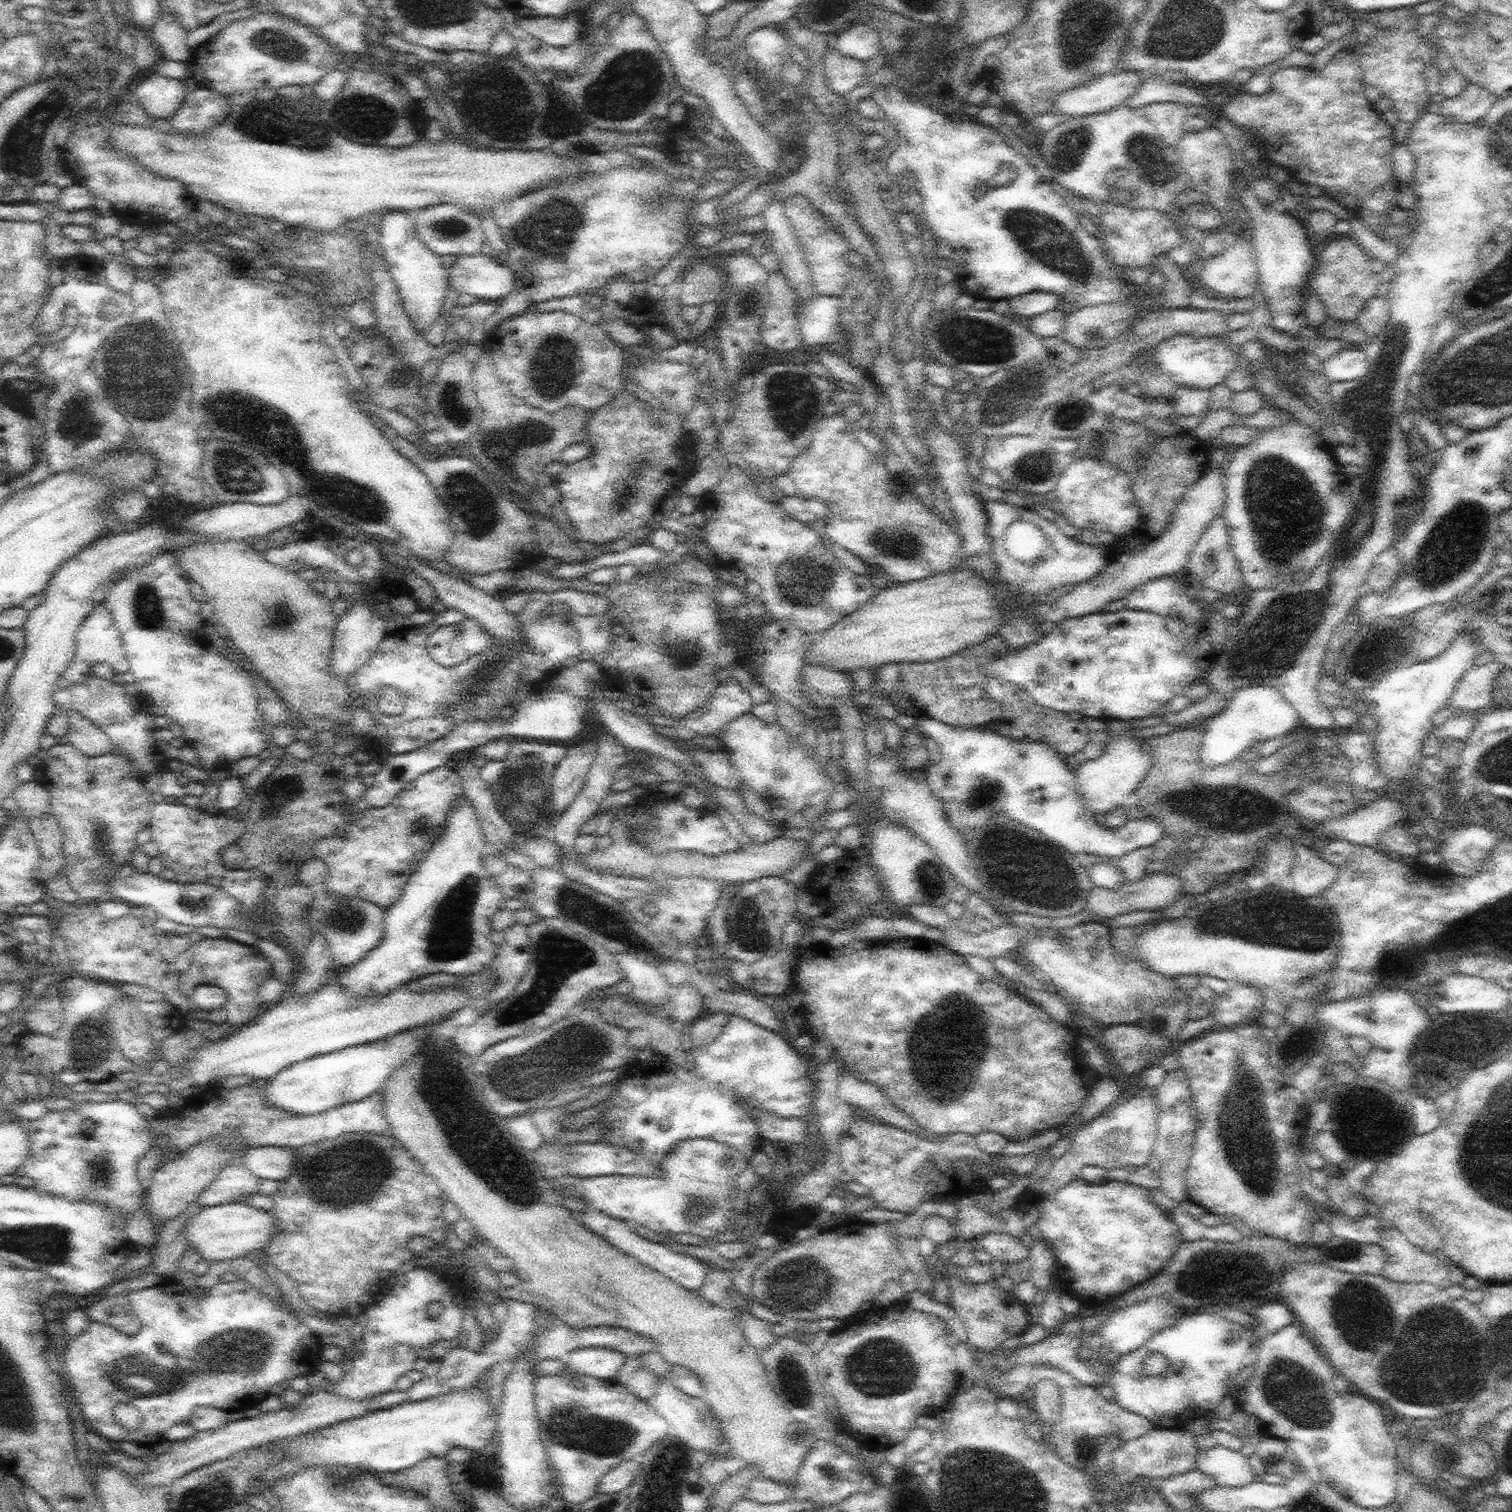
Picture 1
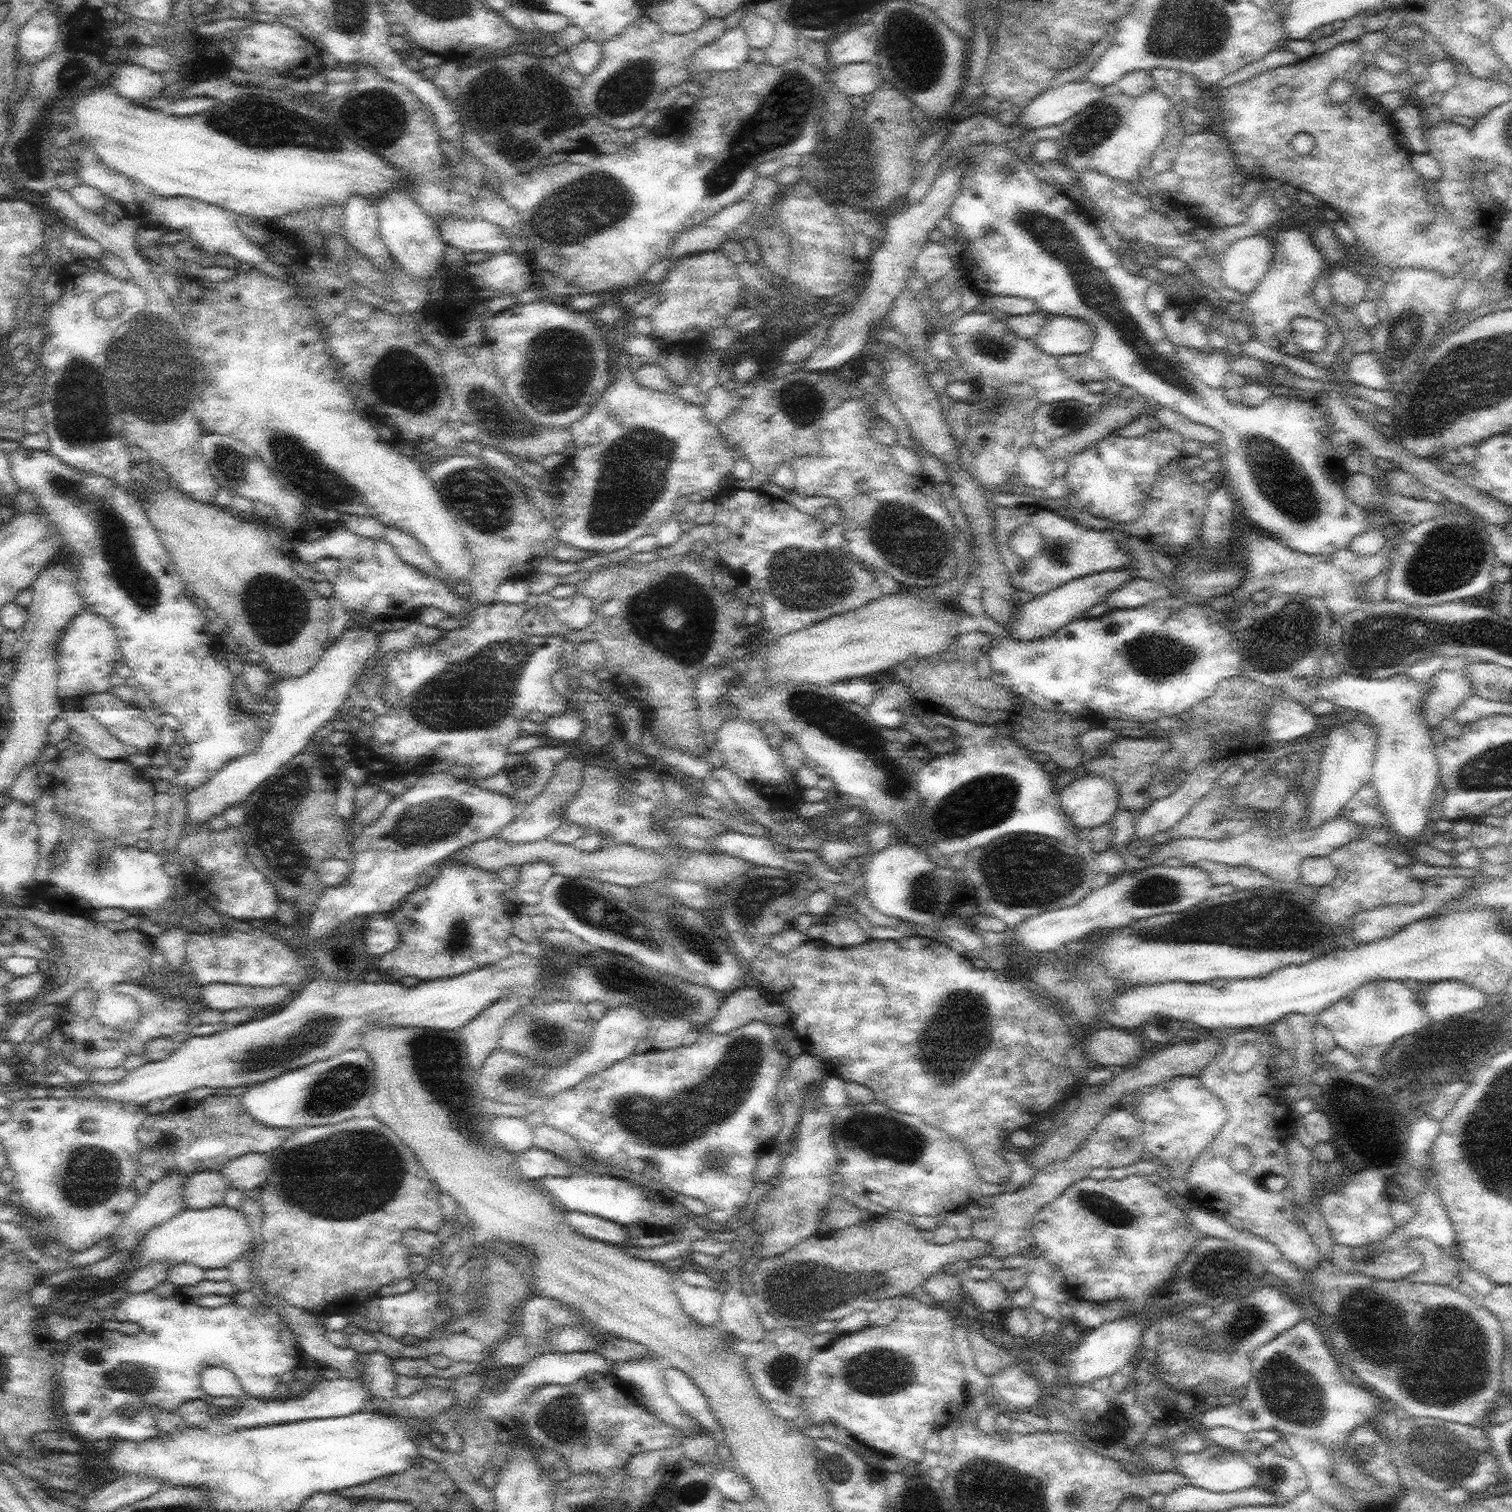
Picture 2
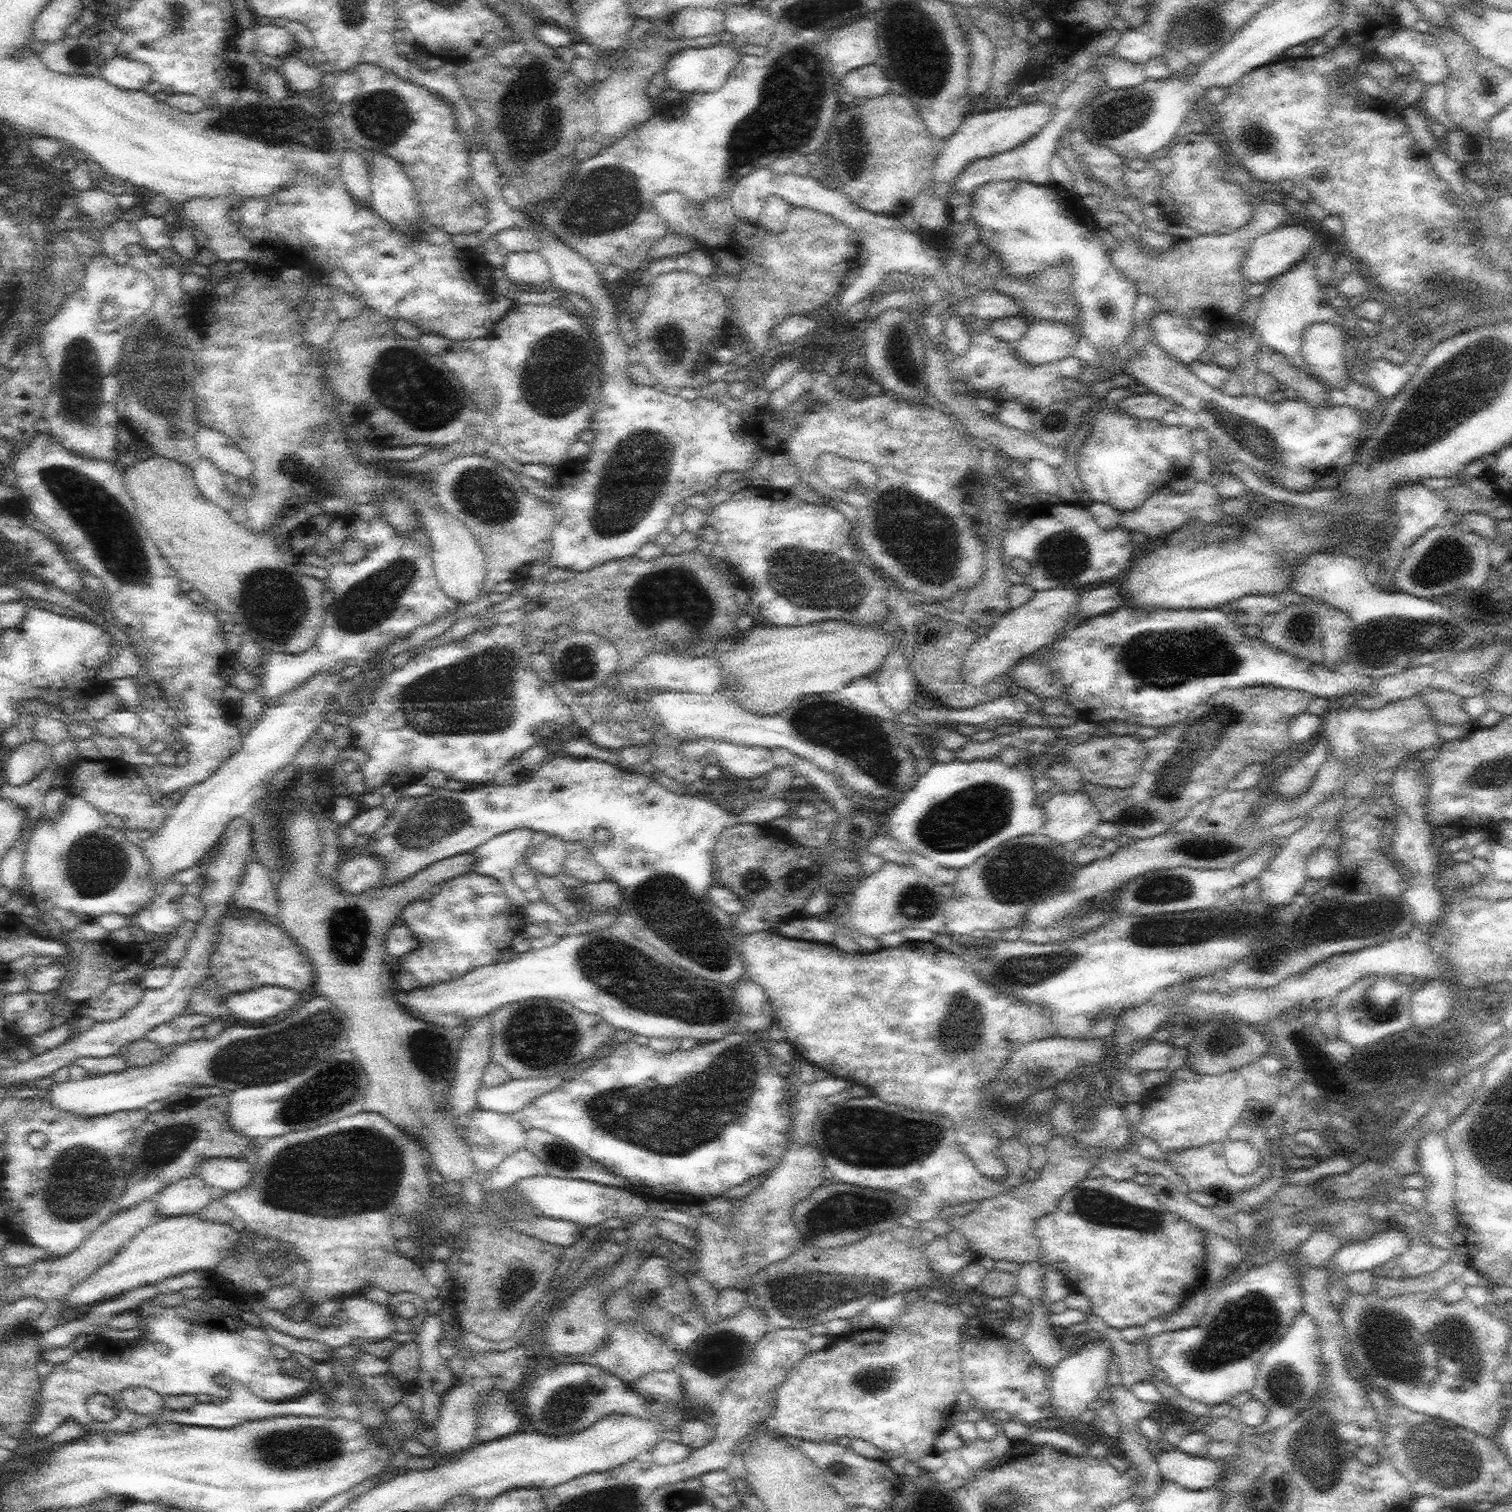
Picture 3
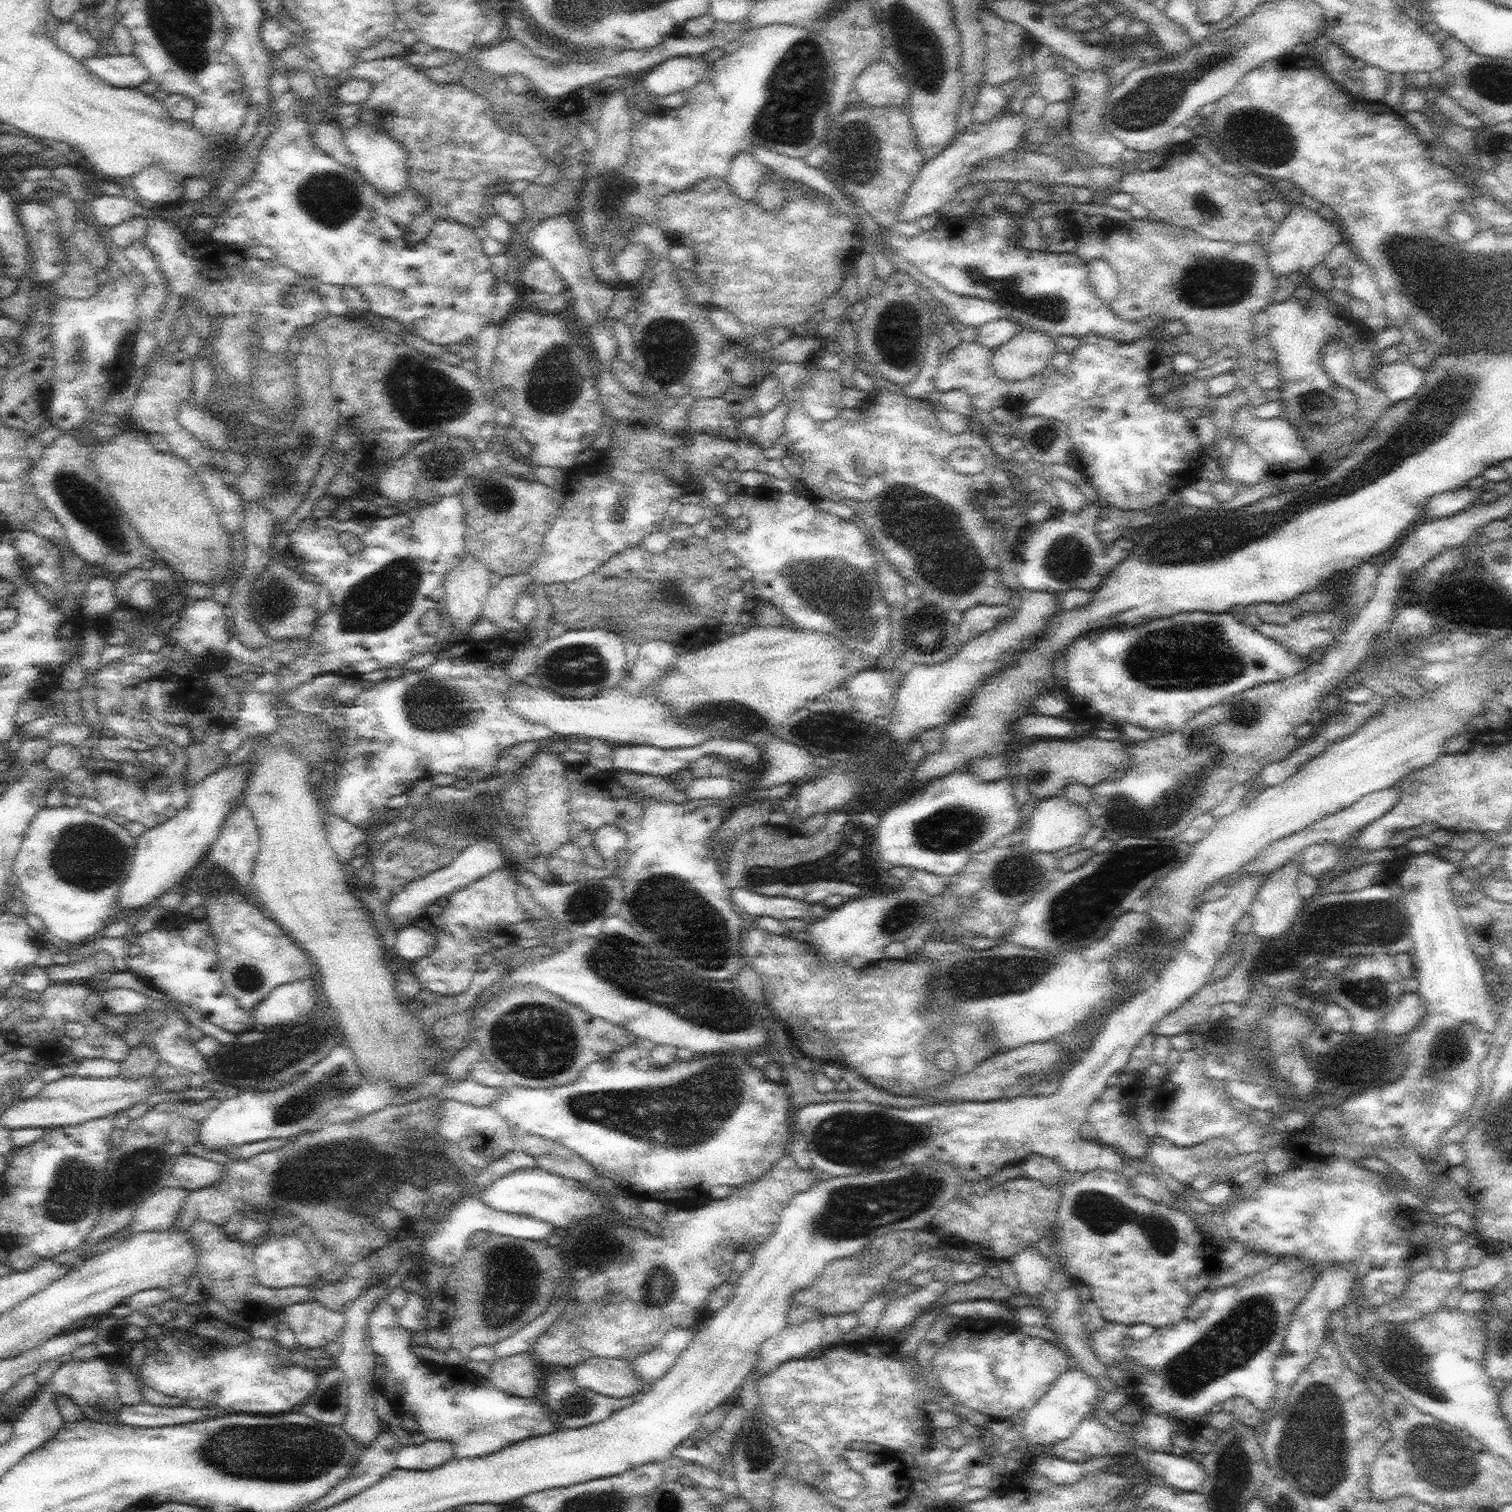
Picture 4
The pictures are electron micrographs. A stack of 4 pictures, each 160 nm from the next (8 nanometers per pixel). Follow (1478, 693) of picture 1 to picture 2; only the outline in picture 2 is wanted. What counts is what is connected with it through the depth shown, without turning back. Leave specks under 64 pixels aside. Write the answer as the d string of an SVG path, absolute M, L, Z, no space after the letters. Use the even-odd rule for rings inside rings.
M1442 668L1433 680L1433 690L1423 702L1423 713L1431 730L1439 730L1441 722L1455 716L1456 709L1475 694L1475 688L1465 669L1449 671Z

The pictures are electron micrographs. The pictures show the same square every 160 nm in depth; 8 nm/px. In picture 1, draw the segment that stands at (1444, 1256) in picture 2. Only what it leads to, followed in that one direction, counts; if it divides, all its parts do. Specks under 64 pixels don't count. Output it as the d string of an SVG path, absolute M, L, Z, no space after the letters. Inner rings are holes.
M1386 1228L1382 1233L1379 1245L1383 1246L1384 1252L1389 1258L1381 1270L1381 1274L1386 1278L1398 1282L1429 1282L1445 1289L1452 1285L1451 1272L1447 1264L1434 1253L1424 1252L1422 1248L1412 1244L1407 1236L1399 1232L1397 1228Z

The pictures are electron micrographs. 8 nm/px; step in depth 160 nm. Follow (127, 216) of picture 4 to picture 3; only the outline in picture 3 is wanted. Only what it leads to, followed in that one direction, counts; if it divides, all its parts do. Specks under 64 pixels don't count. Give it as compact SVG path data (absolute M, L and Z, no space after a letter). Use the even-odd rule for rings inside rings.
M101 189L81 190L73 196L74 202L89 217L92 217L100 228L105 228L117 220L123 213L118 206L116 197Z

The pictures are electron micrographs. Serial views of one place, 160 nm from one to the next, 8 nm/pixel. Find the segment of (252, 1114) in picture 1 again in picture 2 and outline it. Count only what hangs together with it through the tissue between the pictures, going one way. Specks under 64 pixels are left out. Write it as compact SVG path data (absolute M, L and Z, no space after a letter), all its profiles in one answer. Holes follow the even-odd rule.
M224 1094L224 1095L210 1095L208 1097L204 1097L203 1099L200 1100L200 1102L196 1102L196 1104L192 1104L192 1108L190 1108L190 1106L188 1106L187 1109L184 1109L182 1106L182 1102L176 1103L174 1106L172 1106L170 1109L167 1110L167 1112L163 1112L163 1113L156 1113L155 1115L151 1115L144 1124L142 1124L142 1127L139 1129L139 1133L138 1133L138 1138L141 1144L141 1153L139 1156L139 1172L142 1176L145 1176L150 1182L154 1182L157 1180L160 1180L162 1177L168 1176L170 1173L174 1172L174 1171L178 1171L181 1175L184 1176L192 1176L193 1174L196 1174L197 1172L202 1172L202 1171L220 1171L221 1168L224 1168L226 1166L226 1164L228 1164L231 1160L234 1160L235 1158L238 1158L239 1156L244 1156L246 1153L267 1153L270 1154L275 1148L278 1148L279 1146L282 1146L282 1144L284 1144L284 1141L287 1138L290 1138L290 1135L293 1134L293 1131L298 1131L298 1130L292 1130L290 1128L274 1128L274 1126L266 1126L266 1124L260 1124L260 1122L258 1122L258 1120L254 1120L254 1118L252 1118L253 1116L246 1110L246 1107L242 1104L242 1099L241 1099L241 1095L234 1095L234 1094Z

